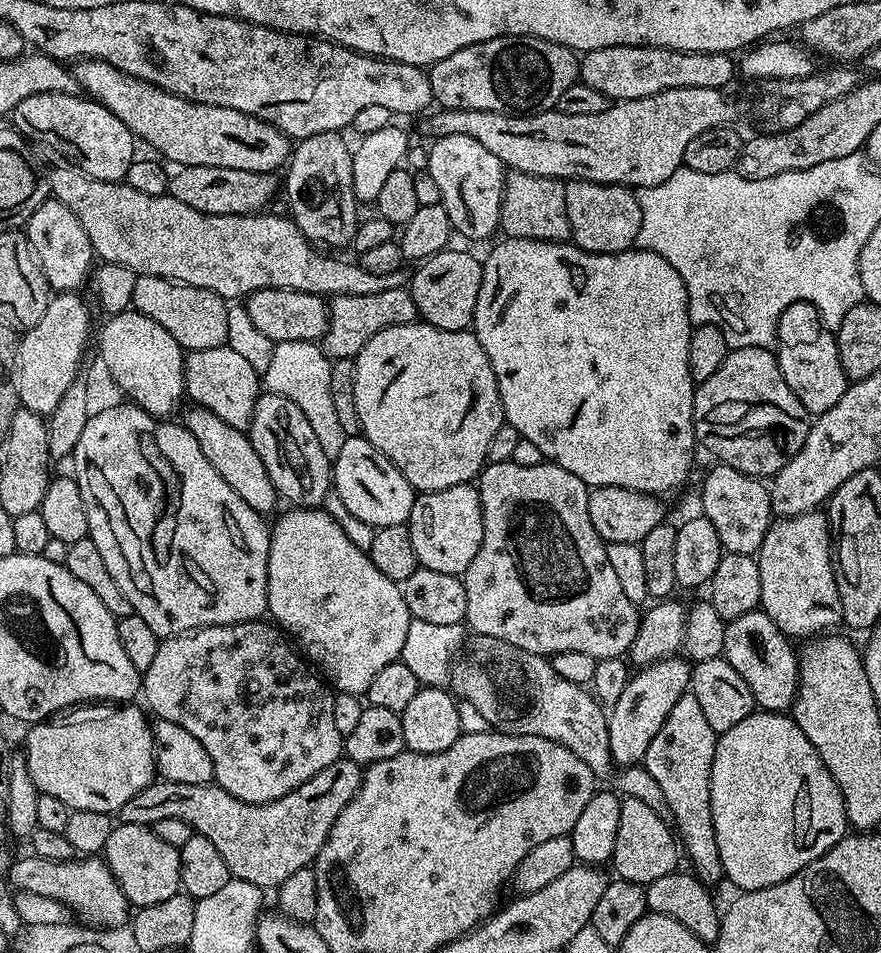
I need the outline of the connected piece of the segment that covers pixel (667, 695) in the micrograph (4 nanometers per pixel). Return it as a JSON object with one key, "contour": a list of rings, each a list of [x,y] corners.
{"contour":[[[679,655],[668,656],[653,664],[641,667],[640,672],[631,677],[622,690],[622,698],[611,705],[608,717],[608,733],[610,734],[610,754],[613,761],[620,766],[636,766],[641,763],[650,750],[650,742],[654,742],[654,734],[662,730],[662,722],[666,722],[666,714],[689,691],[692,683],[692,664]]]}

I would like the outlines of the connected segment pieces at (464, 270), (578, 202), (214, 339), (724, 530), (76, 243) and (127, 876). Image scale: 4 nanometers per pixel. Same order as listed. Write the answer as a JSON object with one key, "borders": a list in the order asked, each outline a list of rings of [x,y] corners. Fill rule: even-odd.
{"borders":[[[[455,246],[449,247],[443,252],[434,254],[429,260],[419,265],[417,272],[410,276],[410,291],[414,298],[417,317],[423,323],[432,324],[435,328],[450,330],[451,332],[463,332],[471,329],[474,318],[474,306],[478,306],[478,286],[482,286],[483,263],[475,260],[468,252],[459,252]]],[[[570,180],[565,183],[566,218],[570,218],[571,243],[594,254],[627,252],[642,230],[642,206],[640,197],[631,188],[622,184],[599,184],[585,180]]],[[[137,276],[132,308],[146,314],[146,318],[154,318],[154,322],[158,322],[158,326],[162,326],[162,330],[166,330],[166,334],[188,352],[223,348],[228,343],[226,318],[229,305],[224,297],[205,288],[178,284],[157,276]]],[[[716,462],[713,465],[704,476],[704,489],[700,492],[700,504],[704,507],[701,508],[702,514],[714,525],[714,530],[718,533],[718,542],[724,552],[756,556],[762,546],[762,538],[766,538],[768,529],[772,526],[774,509],[769,485],[763,479],[742,474],[728,464]]],[[[55,198],[44,201],[27,222],[26,235],[36,261],[40,264],[42,274],[46,278],[49,289],[53,293],[76,292],[85,287],[94,268],[94,253],[90,238],[86,238],[86,230],[82,230],[82,222],[70,214],[70,210]]],[[[117,823],[106,842],[102,859],[133,909],[166,902],[166,898],[174,898],[174,894],[181,891],[180,849],[170,846],[170,842],[162,842],[147,824]]]]}

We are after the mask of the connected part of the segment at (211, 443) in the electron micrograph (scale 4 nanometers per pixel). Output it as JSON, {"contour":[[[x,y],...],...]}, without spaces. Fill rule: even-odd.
{"contour":[[[192,406],[189,409],[182,417],[182,423],[190,430],[190,434],[194,434],[194,438],[198,438],[198,446],[202,454],[206,454],[206,462],[210,462],[210,466],[222,474],[230,490],[234,490],[234,494],[238,494],[246,506],[261,514],[275,513],[278,501],[276,487],[274,482],[270,482],[270,474],[266,474],[266,466],[262,466],[262,458],[258,458],[258,450],[254,450],[247,431],[222,422],[218,414],[210,414],[210,410],[205,408]]]}

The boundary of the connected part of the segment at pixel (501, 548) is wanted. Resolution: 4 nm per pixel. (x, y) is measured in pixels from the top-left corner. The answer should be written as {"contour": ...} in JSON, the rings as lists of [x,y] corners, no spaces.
{"contour":[[[514,461],[485,463],[484,471],[478,477],[480,490],[480,505],[484,519],[484,533],[482,546],[478,546],[478,554],[474,554],[474,562],[465,570],[462,577],[466,586],[466,614],[464,620],[467,627],[477,636],[502,638],[502,642],[510,642],[510,646],[518,646],[518,650],[530,650],[530,654],[547,656],[566,654],[566,650],[575,650],[582,654],[590,654],[595,660],[605,660],[615,656],[624,656],[629,651],[638,634],[641,613],[638,605],[626,598],[617,576],[606,558],[608,544],[600,537],[598,530],[594,530],[594,522],[590,522],[590,502],[588,501],[589,487],[582,482],[582,478],[574,478],[570,470],[562,470],[562,466],[547,462],[538,466],[518,466]]]}

